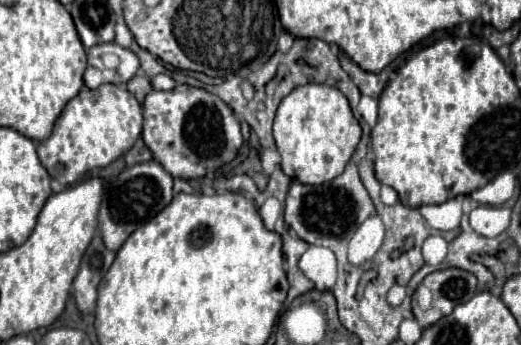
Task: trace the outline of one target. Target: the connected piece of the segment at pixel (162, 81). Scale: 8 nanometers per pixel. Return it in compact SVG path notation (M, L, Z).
M157 75L157 77L153 77L151 83L153 83L153 87L157 91L169 91L169 89L173 89L177 85L169 75Z

